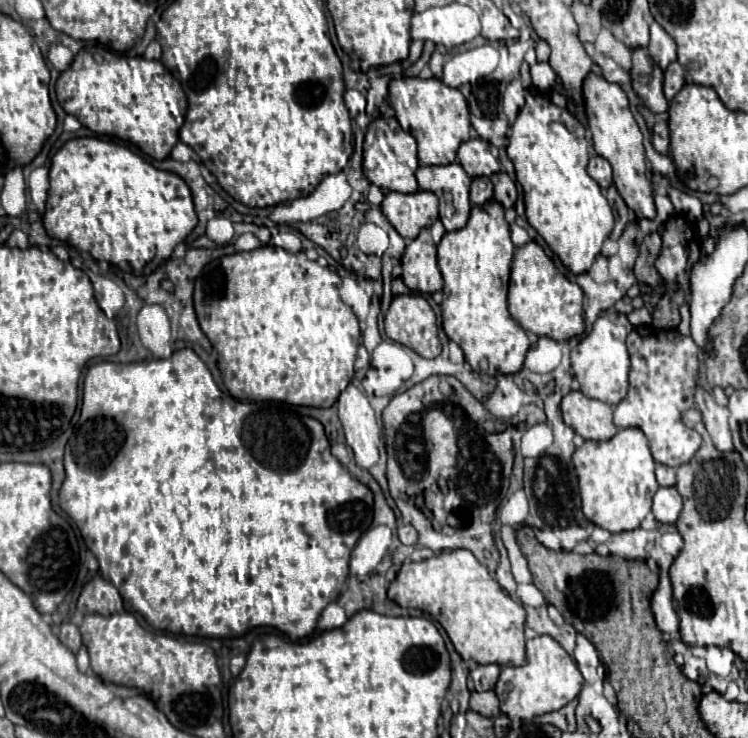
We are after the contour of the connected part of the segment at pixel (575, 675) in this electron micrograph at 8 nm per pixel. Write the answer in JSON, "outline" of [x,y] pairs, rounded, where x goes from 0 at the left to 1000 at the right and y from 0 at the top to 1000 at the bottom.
{"outline":[[[719,860],[703,869],[703,901],[671,904],[668,920],[663,925],[663,942],[668,947],[668,963],[682,976],[705,976],[751,961],[762,953],[778,934],[778,912],[767,893],[741,869],[735,860]]]}

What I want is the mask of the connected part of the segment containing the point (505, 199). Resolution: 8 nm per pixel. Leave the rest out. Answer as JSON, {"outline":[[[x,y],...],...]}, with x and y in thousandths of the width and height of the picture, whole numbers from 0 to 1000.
{"outline":[[[671,232],[671,234],[660,234],[655,240],[658,251],[660,251],[660,270],[674,280],[682,283],[690,275],[690,251],[687,245]]]}

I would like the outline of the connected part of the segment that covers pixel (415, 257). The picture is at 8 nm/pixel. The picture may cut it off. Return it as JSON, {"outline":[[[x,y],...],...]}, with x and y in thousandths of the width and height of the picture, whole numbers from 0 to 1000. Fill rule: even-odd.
{"outline":[[[575,308],[545,329],[537,346],[537,378],[553,397],[580,397],[591,392],[591,373],[586,364],[584,332]]]}

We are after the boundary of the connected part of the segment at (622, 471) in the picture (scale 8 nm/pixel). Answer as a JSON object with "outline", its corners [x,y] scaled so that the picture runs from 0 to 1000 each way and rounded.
{"outline":[[[829,581],[818,595],[802,600],[781,598],[781,603],[765,617],[765,627],[770,633],[778,692],[783,703],[816,722],[856,714],[858,703],[872,690],[872,671],[882,660],[874,646],[876,625],[856,581]]]}

